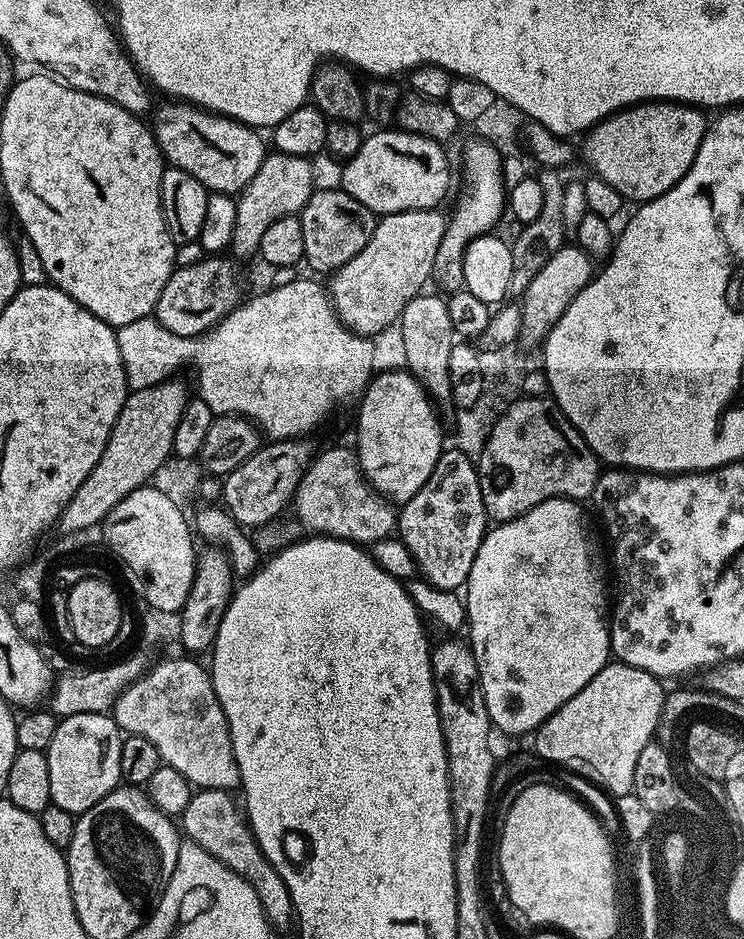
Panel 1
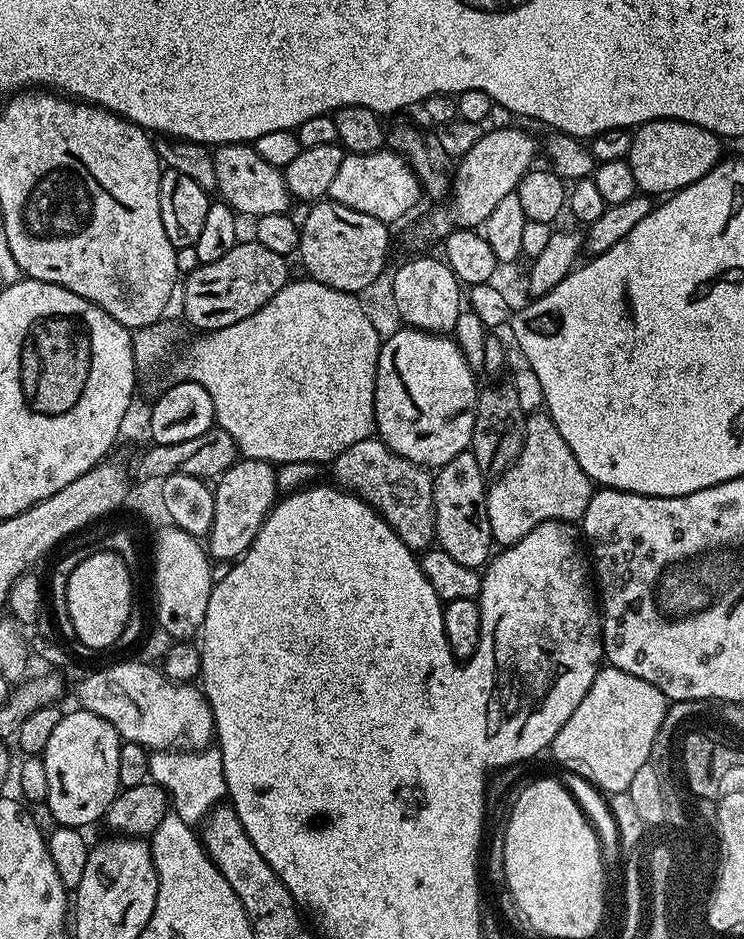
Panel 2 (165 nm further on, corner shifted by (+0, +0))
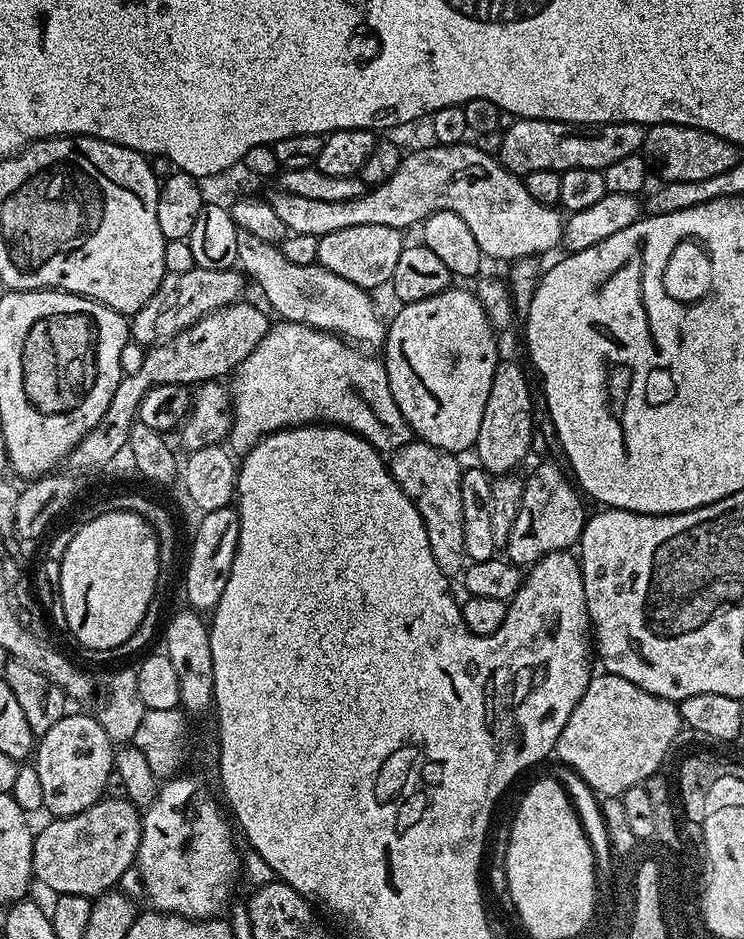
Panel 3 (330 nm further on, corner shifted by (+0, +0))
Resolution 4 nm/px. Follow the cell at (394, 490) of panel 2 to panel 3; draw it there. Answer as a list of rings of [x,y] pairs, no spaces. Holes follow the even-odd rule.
[[[413,439],[412,443],[391,453],[390,471],[394,482],[402,486],[402,490],[414,502],[418,514],[422,514],[422,522],[426,526],[426,538],[430,538],[430,551],[434,554],[434,562],[438,562],[438,570],[449,578],[459,577],[470,561],[466,554],[466,538],[462,535],[462,464],[450,452],[425,444],[423,440]]]

